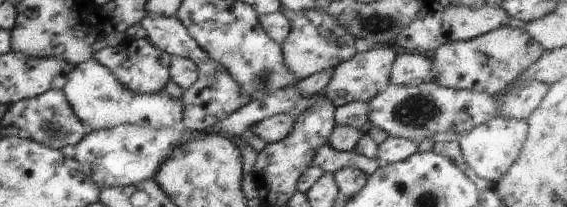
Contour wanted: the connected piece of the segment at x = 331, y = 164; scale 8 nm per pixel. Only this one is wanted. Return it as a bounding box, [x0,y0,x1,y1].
[310,144,382,177]

